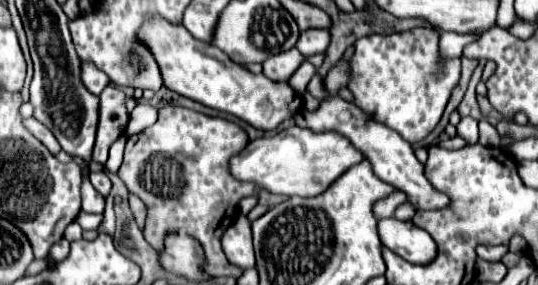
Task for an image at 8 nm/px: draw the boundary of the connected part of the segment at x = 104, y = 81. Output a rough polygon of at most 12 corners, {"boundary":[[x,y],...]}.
{"boundary":[[82,61],[82,83],[100,95],[108,77],[90,61]]}

